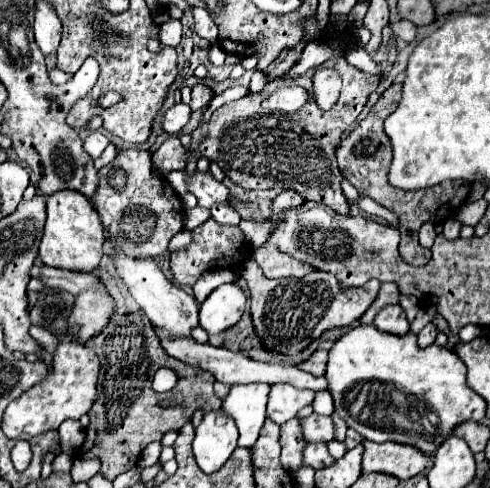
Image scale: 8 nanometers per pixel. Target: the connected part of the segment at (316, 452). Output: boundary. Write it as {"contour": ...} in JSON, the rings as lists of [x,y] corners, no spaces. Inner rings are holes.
{"contour":[[[306,444],[304,452],[302,452],[302,464],[304,466],[312,466],[312,468],[322,468],[328,466],[330,462],[334,462],[334,458],[328,454],[326,444]]]}

